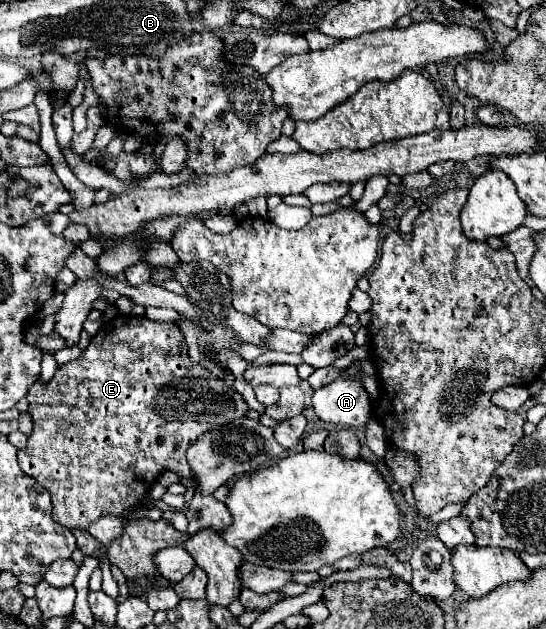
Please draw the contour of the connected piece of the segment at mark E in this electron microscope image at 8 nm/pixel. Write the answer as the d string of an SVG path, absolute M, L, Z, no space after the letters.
M117 315L117 317L113 317L113 319L107 319L107 321L99 327L97 335L91 337L87 349L83 351L83 355L81 355L79 359L69 361L69 363L65 363L65 365L59 365L57 371L55 371L55 375L53 375L53 379L51 379L49 383L43 383L41 379L37 379L37 383L33 383L33 387L29 387L27 401L29 401L29 415L31 415L31 419L33 419L33 433L29 435L27 447L19 451L19 467L23 469L25 475L29 475L31 479L35 479L39 485L43 485L43 487L51 493L53 519L55 519L57 523L69 527L69 529L75 529L75 527L87 529L95 519L99 519L99 517L105 515L105 513L113 513L113 515L123 517L123 521L125 521L125 533L109 545L109 561L111 561L113 565L117 565L117 567L125 573L125 577L135 579L135 581L141 583L141 585L147 583L147 581L145 581L147 575L153 575L155 581L157 581L157 585L169 583L167 579L163 579L163 577L155 571L155 567L153 567L153 553L157 553L157 551L161 551L161 549L165 549L165 547L181 545L181 541L185 541L187 535L179 533L177 529L173 529L173 527L171 527L167 521L163 521L163 519L159 519L159 521L151 521L151 519L133 521L133 519L129 519L131 509L133 509L133 507L139 507L139 505L143 503L145 493L149 491L151 483L157 479L157 475L159 475L161 471L167 471L167 469L169 469L169 471L175 471L175 473L181 475L181 477L191 477L193 473L191 473L191 467L189 467L189 463L187 463L187 459L185 459L185 451L187 451L189 443L191 443L193 439L197 439L201 433L209 431L209 427L217 427L217 425L221 425L221 423L231 423L233 419L245 417L245 413L247 413L249 407L247 407L247 403L243 401L243 397L241 397L237 391L229 389L229 387L227 387L225 383L221 383L219 379L211 377L203 367L199 367L199 363L197 363L197 367L193 365L193 361L191 361L189 355L187 355L183 331L181 331L181 327L179 327L177 323L151 321L149 317L125 317L125 315Z

